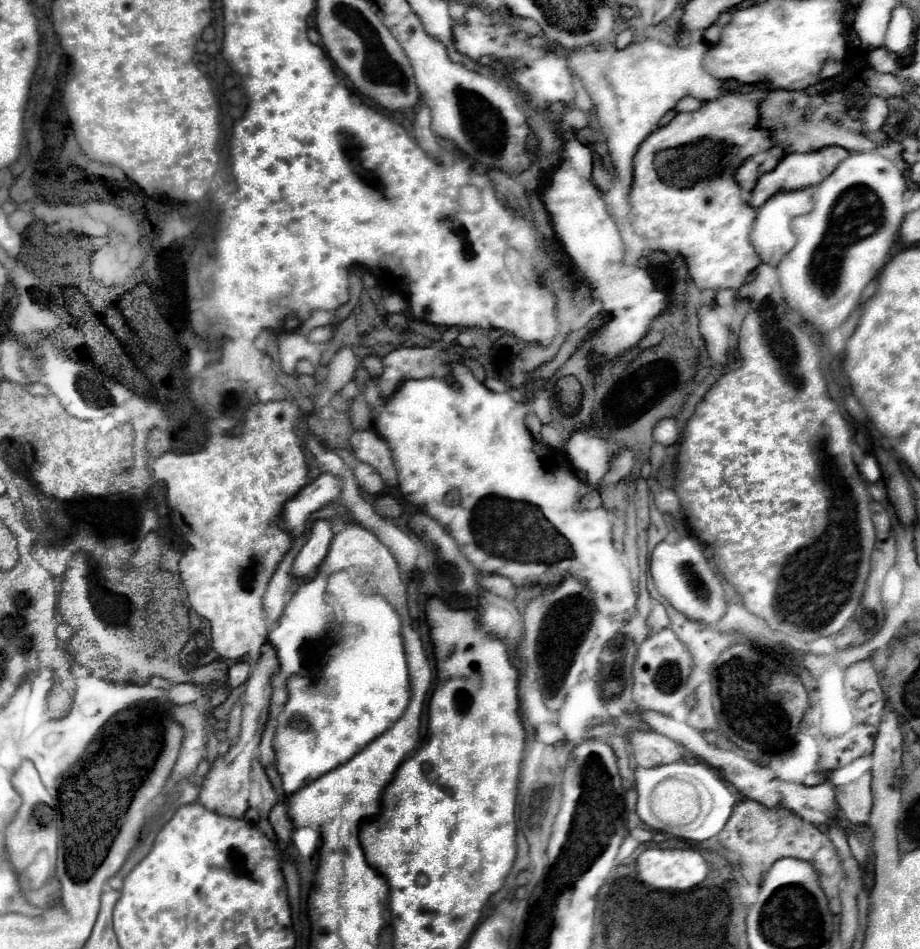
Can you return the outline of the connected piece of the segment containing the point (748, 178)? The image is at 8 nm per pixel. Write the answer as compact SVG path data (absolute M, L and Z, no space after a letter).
M746 160L738 170L736 170L736 182L740 184L740 188L748 194L758 178L758 164L754 160Z

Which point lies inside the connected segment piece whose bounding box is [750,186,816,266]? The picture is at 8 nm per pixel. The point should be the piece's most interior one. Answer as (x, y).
(772, 236)

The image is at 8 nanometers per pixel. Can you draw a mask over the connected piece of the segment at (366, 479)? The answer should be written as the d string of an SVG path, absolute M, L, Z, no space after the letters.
M358 462L356 466L354 466L354 476L356 476L356 480L358 480L358 486L364 490L364 492L368 492L368 494L378 494L378 492L382 492L382 488L384 488L384 484L382 484L382 478L380 478L380 474L374 470L372 466L368 466L368 464L362 464L362 462Z

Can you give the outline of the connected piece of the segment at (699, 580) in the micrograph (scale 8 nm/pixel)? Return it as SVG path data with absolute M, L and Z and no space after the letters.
M688 536L676 542L660 542L650 560L650 574L658 592L682 614L706 624L718 622L726 612L726 600L720 580L714 576L708 560L702 554L702 544Z

